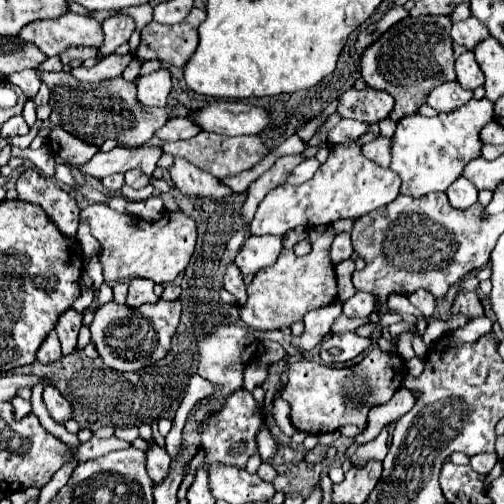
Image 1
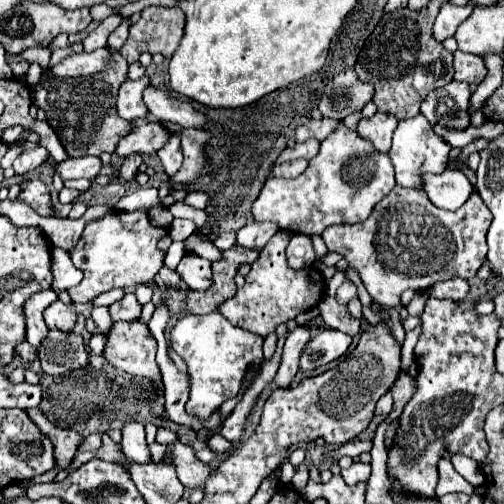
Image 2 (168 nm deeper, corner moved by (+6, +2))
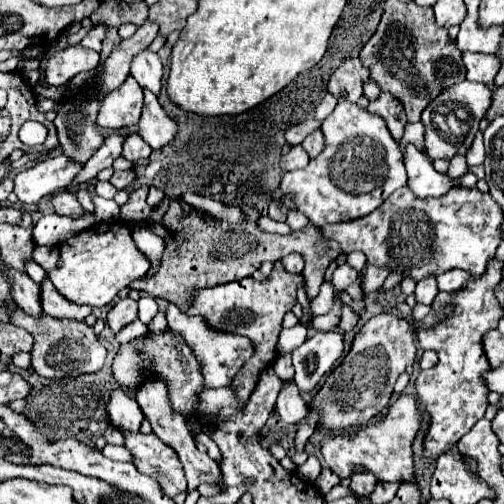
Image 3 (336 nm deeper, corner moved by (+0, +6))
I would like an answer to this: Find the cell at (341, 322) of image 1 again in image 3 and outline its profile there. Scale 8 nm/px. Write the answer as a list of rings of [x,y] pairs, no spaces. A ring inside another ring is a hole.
[[[368,265],[361,284],[364,294],[367,295],[380,289],[389,274],[390,271],[387,268],[377,268]]]

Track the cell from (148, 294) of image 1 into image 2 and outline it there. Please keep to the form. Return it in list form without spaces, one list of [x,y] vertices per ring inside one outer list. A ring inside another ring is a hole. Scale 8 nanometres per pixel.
[[[132,292],[124,294],[122,300],[118,300],[110,306],[112,320],[136,320],[136,318],[140,318],[140,310],[142,310],[142,306],[138,304],[138,300]]]

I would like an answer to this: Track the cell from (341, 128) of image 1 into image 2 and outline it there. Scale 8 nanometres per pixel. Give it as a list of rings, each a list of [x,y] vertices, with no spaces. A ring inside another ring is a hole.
[[[322,118],[322,120],[310,120],[308,124],[300,126],[296,130],[296,140],[298,142],[306,142],[310,138],[316,138],[318,142],[322,142],[328,134],[332,134],[332,130],[336,130],[336,126],[340,124],[340,120],[330,120],[330,118]]]

